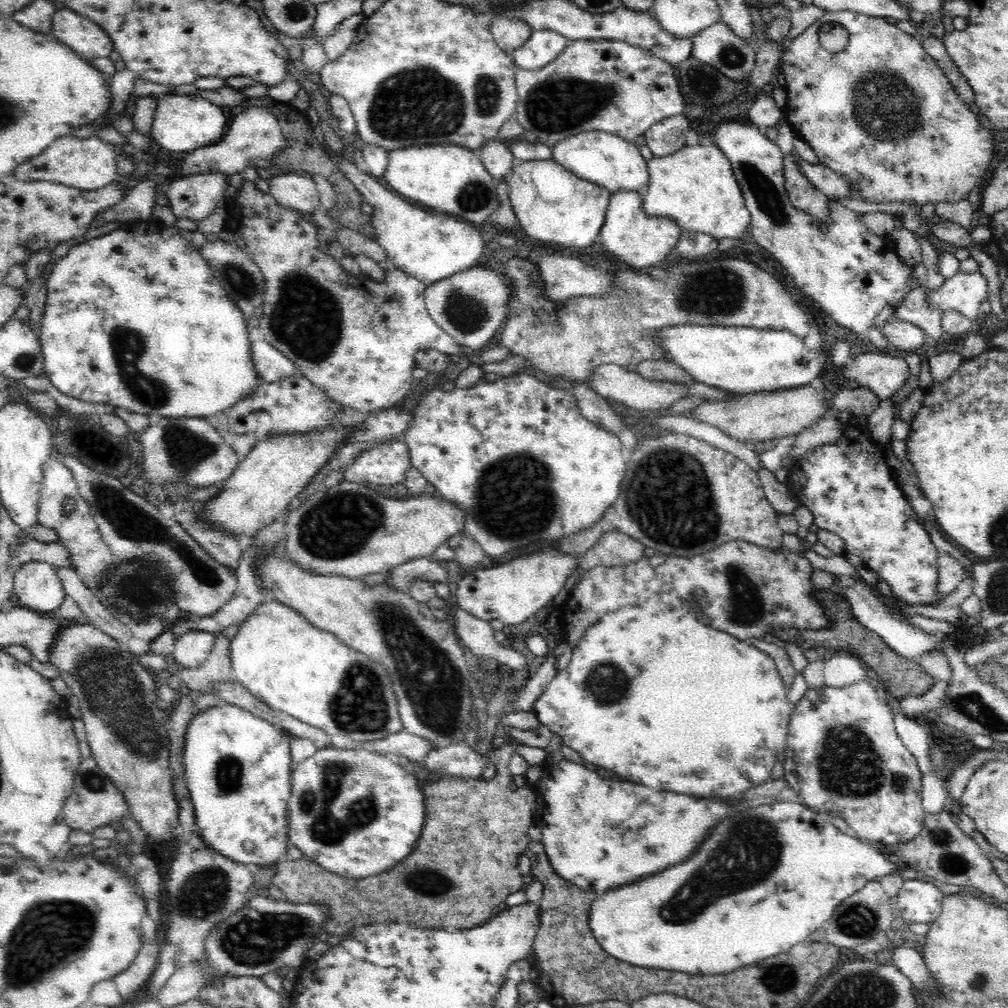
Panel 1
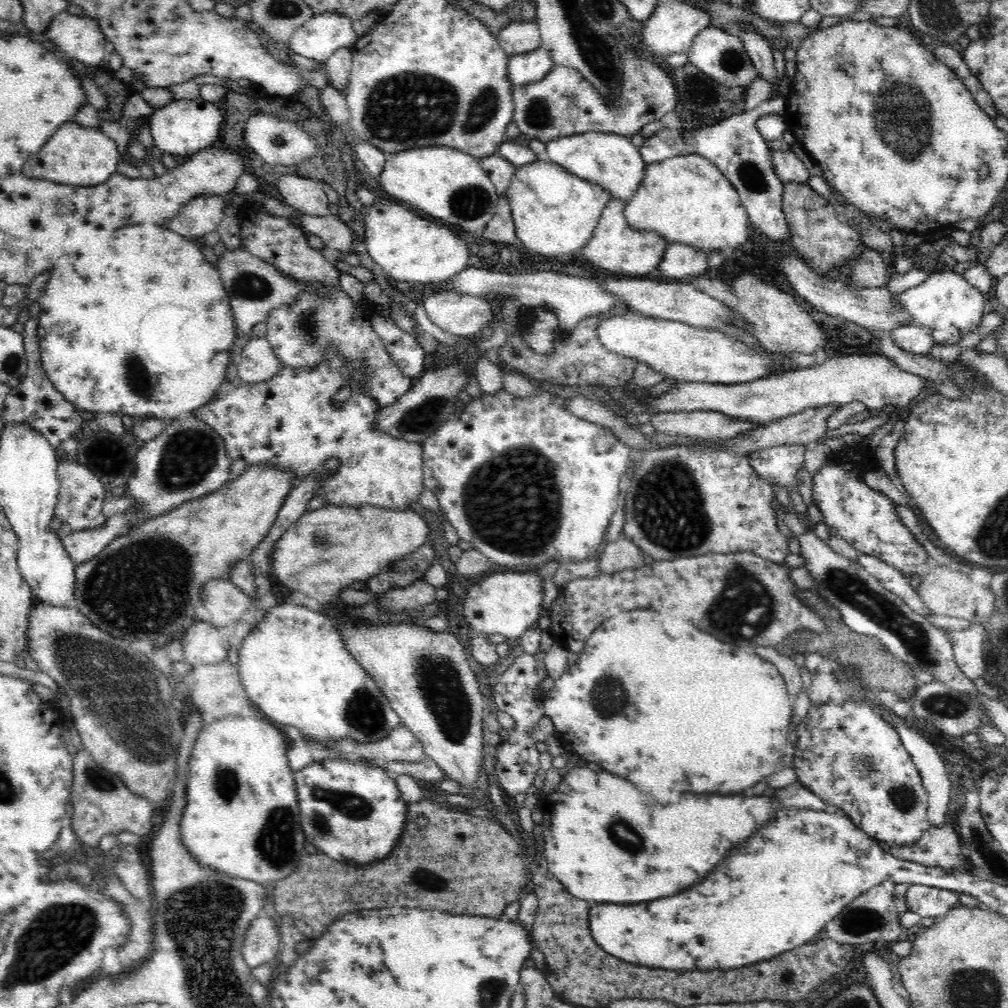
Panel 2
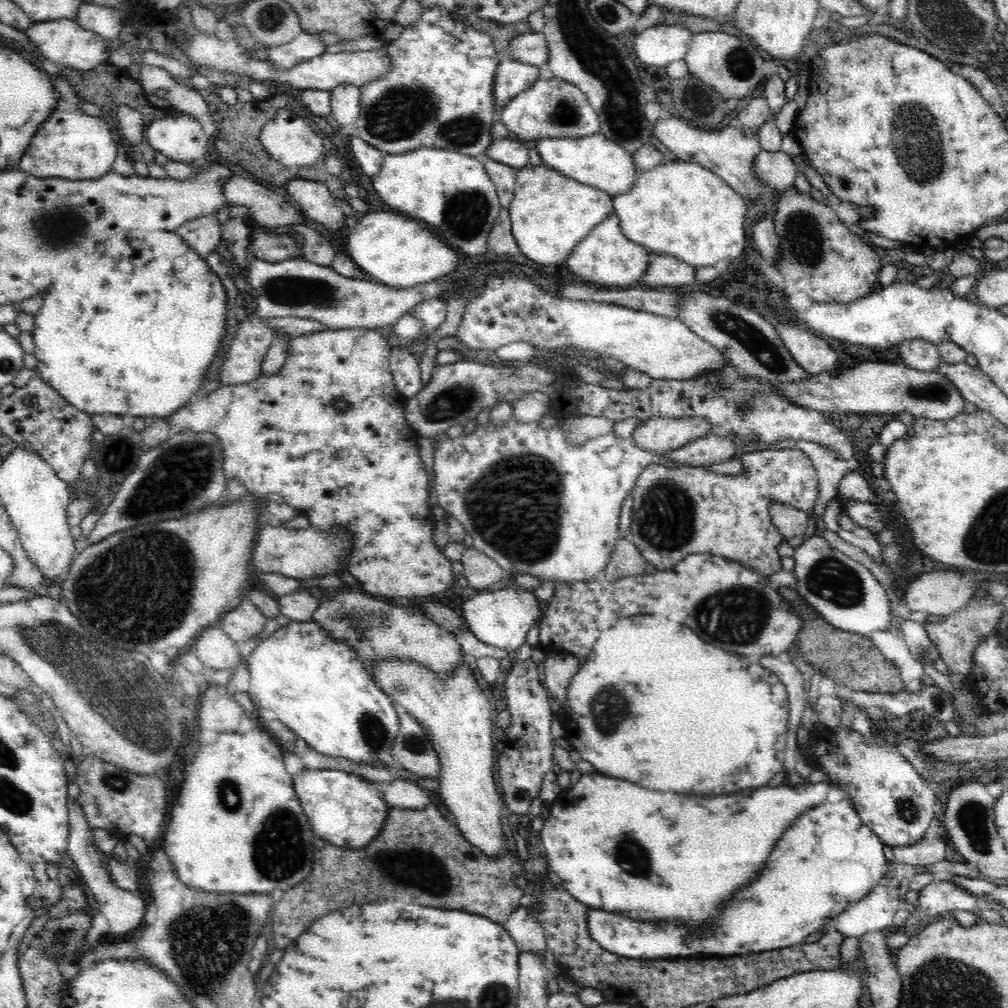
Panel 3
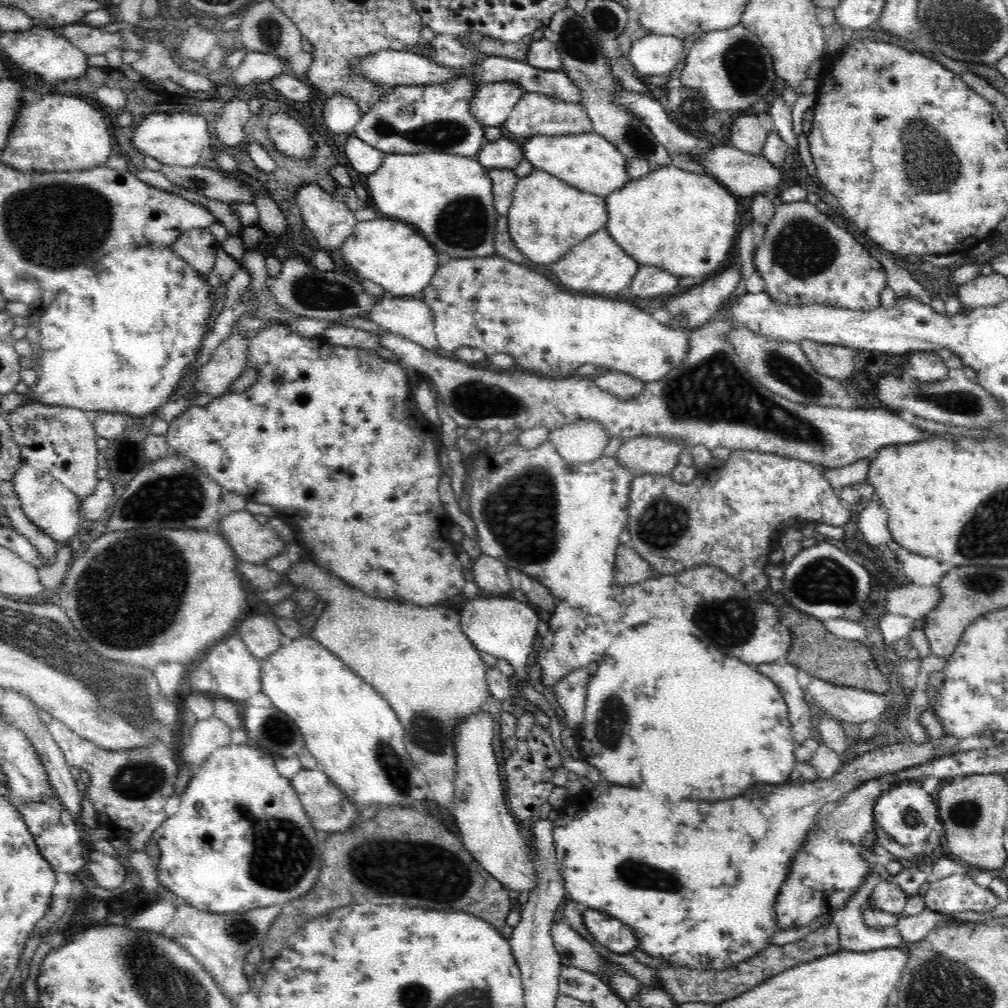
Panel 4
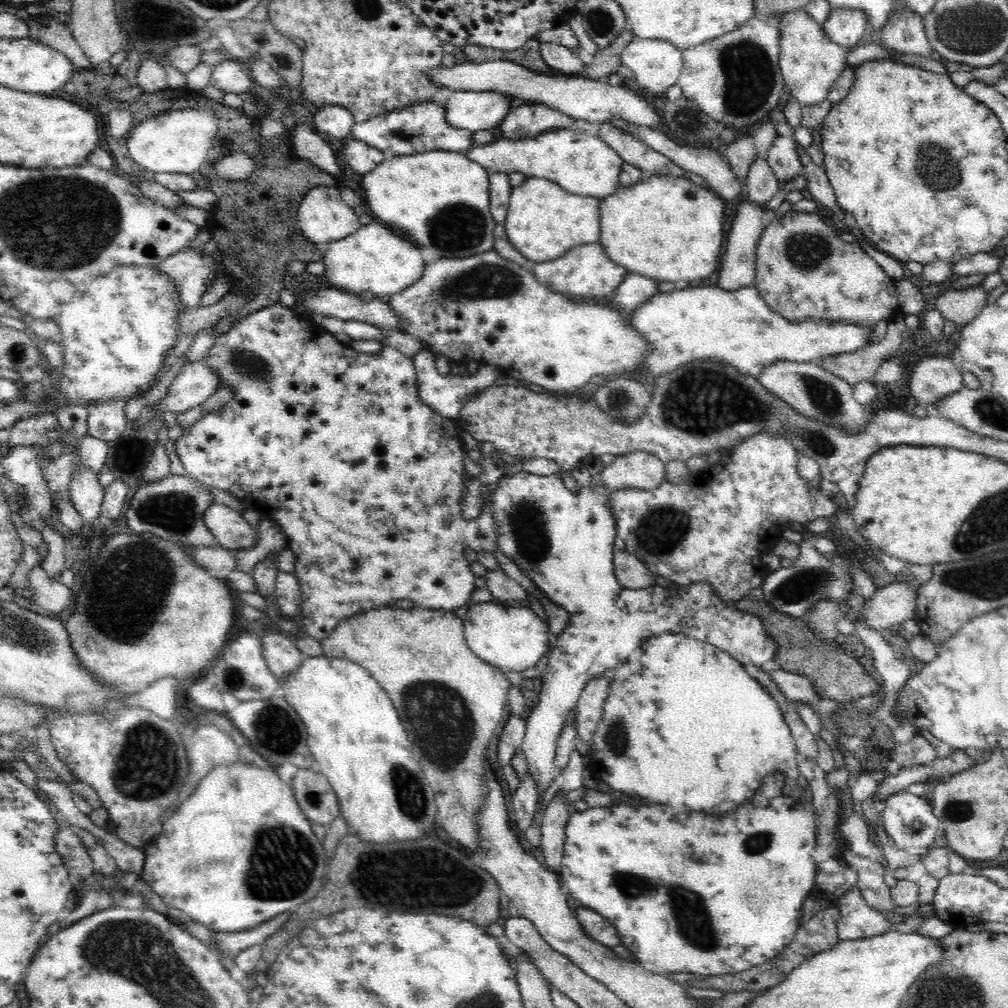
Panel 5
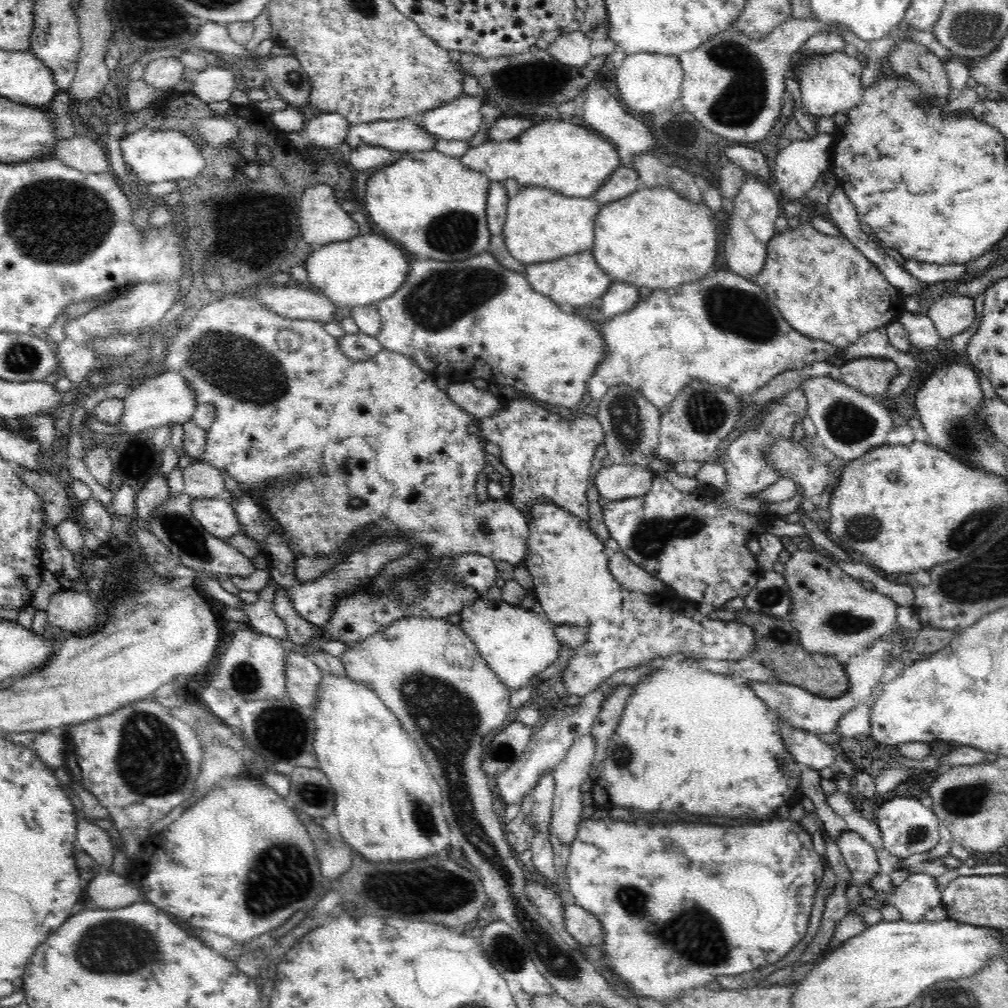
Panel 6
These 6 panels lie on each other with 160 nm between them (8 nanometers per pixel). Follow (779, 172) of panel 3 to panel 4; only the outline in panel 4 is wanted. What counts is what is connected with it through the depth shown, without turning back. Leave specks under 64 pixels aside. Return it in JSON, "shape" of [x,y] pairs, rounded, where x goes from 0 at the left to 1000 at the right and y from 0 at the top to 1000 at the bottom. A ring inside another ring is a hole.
{"shape":[[[708,142],[692,159],[691,162],[696,165],[700,172],[705,173],[716,185],[728,192],[730,195],[748,194],[753,190],[762,190],[777,182],[782,169],[782,165],[778,167],[770,167],[757,154],[748,155],[740,153],[726,145],[718,145]]]}

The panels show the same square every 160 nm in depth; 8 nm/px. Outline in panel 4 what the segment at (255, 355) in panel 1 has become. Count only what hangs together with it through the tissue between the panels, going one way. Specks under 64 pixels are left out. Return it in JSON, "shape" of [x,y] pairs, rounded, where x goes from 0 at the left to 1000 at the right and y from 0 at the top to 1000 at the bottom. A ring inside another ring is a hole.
{"shape":[[[234,329],[214,345],[210,355],[197,365],[196,375],[192,379],[196,392],[208,391],[214,394],[226,389],[228,381],[245,367],[244,347],[248,347],[248,335]]]}

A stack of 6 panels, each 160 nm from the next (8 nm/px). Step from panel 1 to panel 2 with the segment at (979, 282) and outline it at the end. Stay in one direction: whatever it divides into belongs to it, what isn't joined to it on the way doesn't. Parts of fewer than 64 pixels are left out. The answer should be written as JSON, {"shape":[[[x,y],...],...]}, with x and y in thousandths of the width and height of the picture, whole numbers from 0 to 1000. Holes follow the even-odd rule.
{"shape":[[[931,267],[930,270],[925,270],[919,279],[906,286],[898,287],[889,295],[890,300],[903,312],[905,322],[917,326],[929,325],[929,327],[933,327],[933,325],[937,325],[937,321],[944,321],[956,333],[961,329],[968,328],[977,313],[976,293],[946,268]]]}

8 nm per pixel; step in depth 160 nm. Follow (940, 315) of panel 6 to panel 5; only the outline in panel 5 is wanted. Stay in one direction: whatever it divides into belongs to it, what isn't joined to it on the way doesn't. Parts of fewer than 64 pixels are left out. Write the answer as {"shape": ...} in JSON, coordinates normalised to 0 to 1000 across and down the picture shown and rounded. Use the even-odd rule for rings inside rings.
{"shape":[[[976,285],[942,287],[930,296],[929,308],[938,318],[945,319],[949,326],[961,321],[977,306],[978,293]]]}

